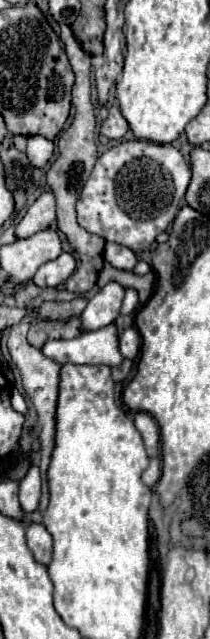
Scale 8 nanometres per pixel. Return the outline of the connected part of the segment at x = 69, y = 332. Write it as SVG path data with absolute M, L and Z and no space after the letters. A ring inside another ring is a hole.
M71 320L67 324L55 324L55 322L35 322L29 328L27 342L35 348L43 348L47 340L63 340L63 338L75 338L83 334L81 320Z

